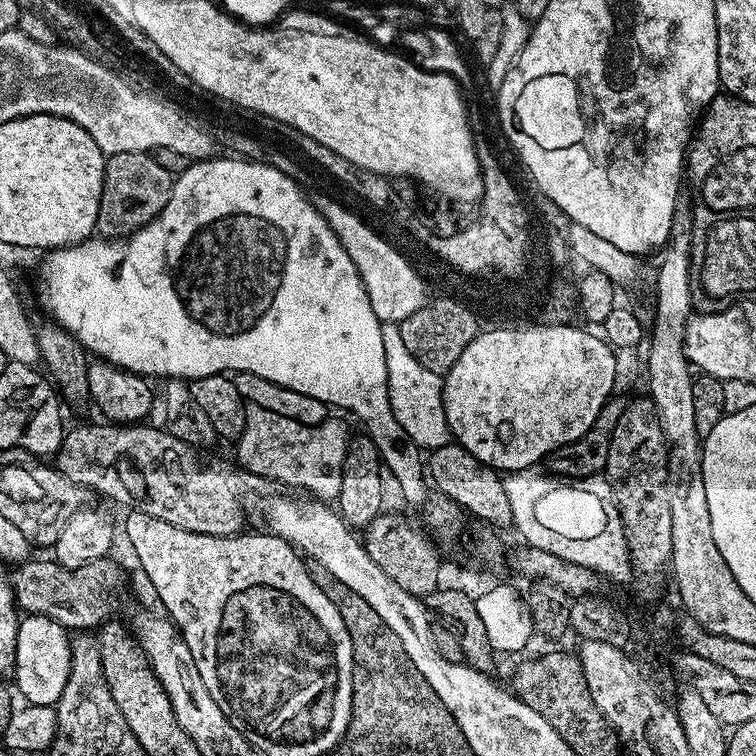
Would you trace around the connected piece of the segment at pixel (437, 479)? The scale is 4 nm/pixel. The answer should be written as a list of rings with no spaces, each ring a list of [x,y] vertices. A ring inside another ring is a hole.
[[[450,442],[441,448],[431,449],[426,460],[426,472],[434,488],[436,483],[435,491],[450,498],[467,515],[469,512],[470,515],[485,520],[488,523],[485,525],[496,530],[512,524],[510,498],[506,494],[504,476],[497,469],[486,466],[486,462],[478,462],[478,458],[474,458],[474,454],[470,454],[470,450],[462,445]]]

